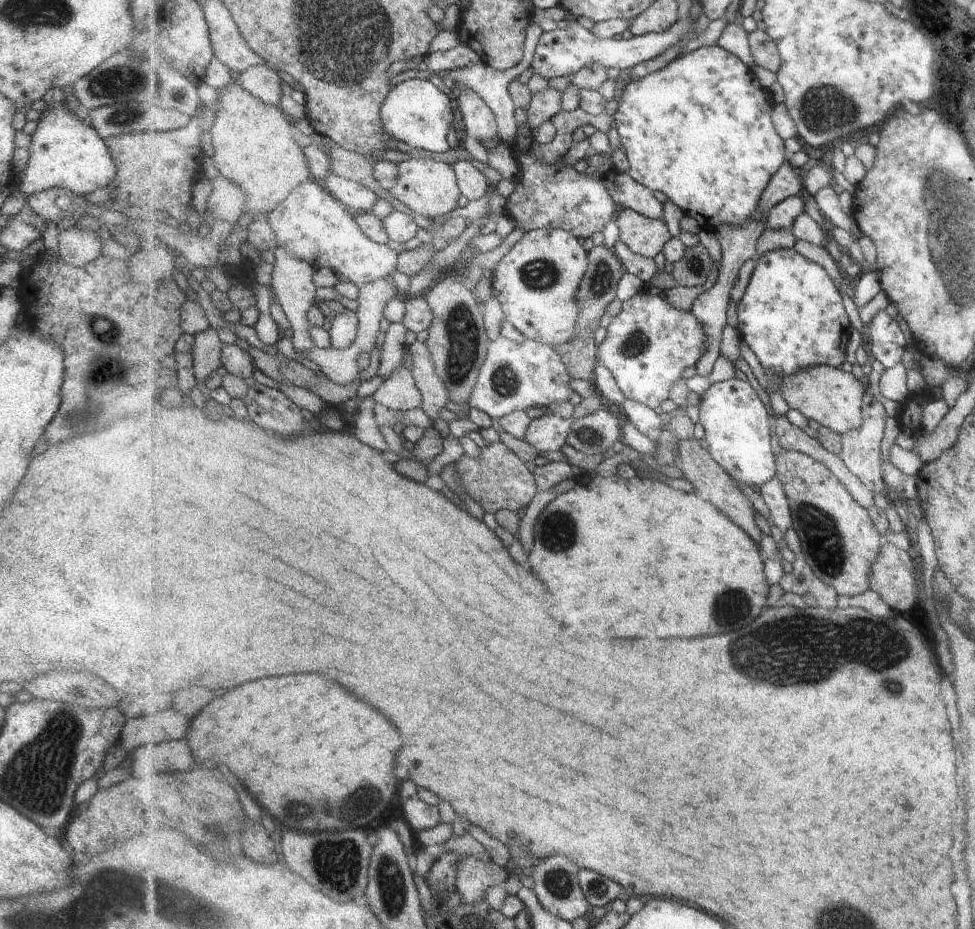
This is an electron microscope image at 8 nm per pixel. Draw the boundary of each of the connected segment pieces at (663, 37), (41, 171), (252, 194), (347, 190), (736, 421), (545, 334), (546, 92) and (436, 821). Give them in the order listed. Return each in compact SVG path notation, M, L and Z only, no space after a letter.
M686 16L673 24L667 32L653 32L652 34L634 36L630 40L615 40L615 38L597 38L591 30L583 28L574 19L568 23L565 30L555 29L554 31L544 32L539 40L531 70L547 79L547 81L555 77L569 78L579 70L585 69L591 62L599 62L607 69L616 68L620 69L621 72L629 71L643 62L657 58L657 56L665 53L669 48L677 46L677 44L684 44L685 38L693 32L695 24L697 24L697 19L692 20Z
M51 91L45 98L47 110L40 112L37 128L31 135L28 160L18 186L18 191L26 199L50 187L67 190L73 196L81 197L96 189L107 186L113 180L117 168L111 158L109 148L93 130L70 112L58 97L61 92Z
M238 76L234 82L227 87L221 104L221 112L217 114L217 122L213 126L213 144L215 144L215 162L221 174L227 180L233 180L241 190L247 194L247 212L254 214L256 220L267 220L270 213L277 209L293 190L310 180L312 175L307 166L307 158L304 148L301 148L295 140L295 121L281 108L273 104L261 102L257 96L253 96Z
M332 173L320 184L325 186L335 198L339 198L349 209L352 208L354 212L363 214L373 212L375 204L379 202L379 196L373 190L357 182L339 178Z
M736 377L713 383L699 401L699 422L706 431L708 451L734 480L761 488L776 477L776 456L771 446L769 418L773 415L754 382Z
M553 227L527 231L495 267L494 292L506 321L528 340L545 345L573 340L580 325L581 282L589 267L588 252L571 232Z
M546 87L535 93L528 109L527 126L534 132L543 122L548 122L561 111L561 95L563 92Z
M415 796L400 798L400 804L404 812L404 819L415 832L419 830L431 830L442 824L439 808L429 805Z

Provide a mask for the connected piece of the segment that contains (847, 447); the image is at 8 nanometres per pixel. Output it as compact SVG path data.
M869 391L864 396L864 404L862 414L864 416L864 424L859 428L851 429L849 432L842 434L842 447L840 457L847 465L847 468L871 490L881 494L887 493L886 482L882 475L882 453L881 440L885 434L885 422L887 416L893 412L892 407L884 405L877 397Z

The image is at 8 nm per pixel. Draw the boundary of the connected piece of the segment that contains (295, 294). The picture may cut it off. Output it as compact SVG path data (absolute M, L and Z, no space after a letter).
M277 248L274 251L275 262L272 288L275 299L281 305L286 318L291 324L293 348L303 355L309 352L316 346L315 341L311 338L309 330L311 330L312 323L309 321L309 310L315 305L314 301L317 299L317 286L313 282L313 274L316 270L307 262L301 262L297 258L291 258L285 252L285 248Z

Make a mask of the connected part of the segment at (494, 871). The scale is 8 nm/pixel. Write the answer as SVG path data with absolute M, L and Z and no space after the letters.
M462 855L457 866L456 889L464 904L475 904L486 899L489 888L507 882L511 876L505 867L477 856Z

